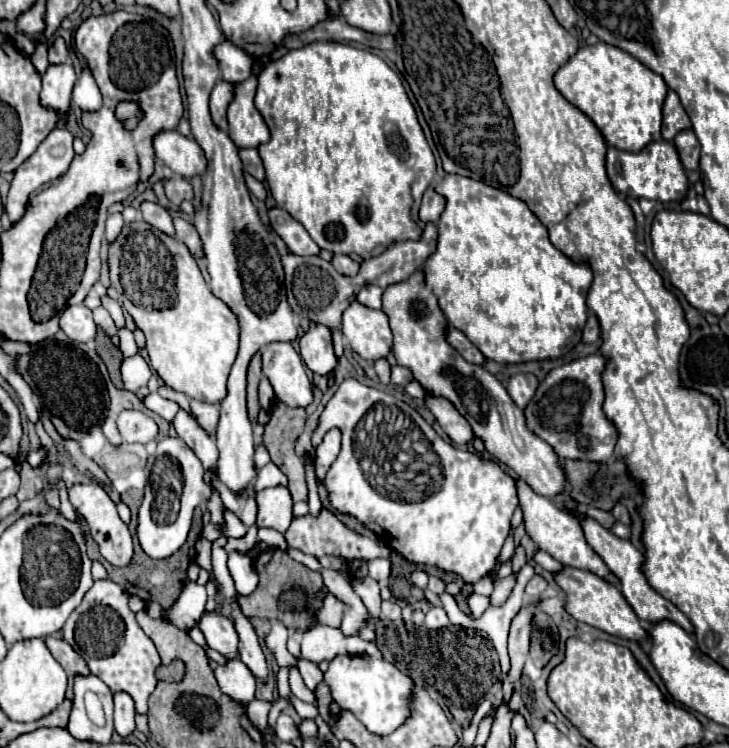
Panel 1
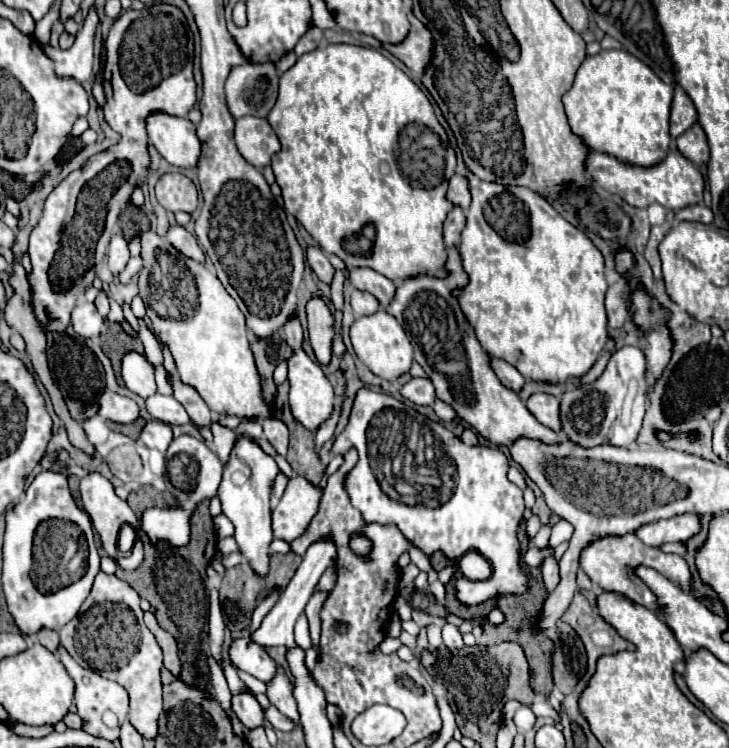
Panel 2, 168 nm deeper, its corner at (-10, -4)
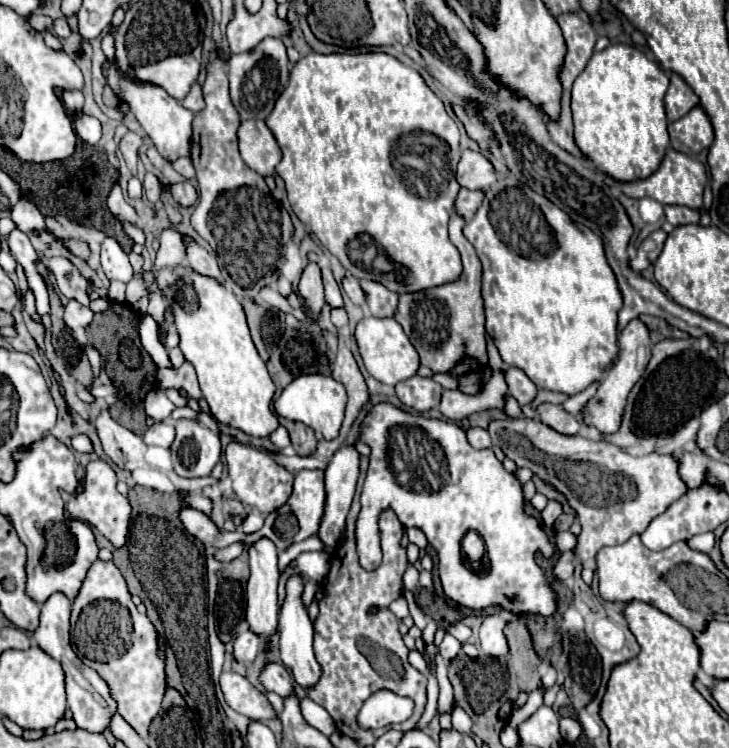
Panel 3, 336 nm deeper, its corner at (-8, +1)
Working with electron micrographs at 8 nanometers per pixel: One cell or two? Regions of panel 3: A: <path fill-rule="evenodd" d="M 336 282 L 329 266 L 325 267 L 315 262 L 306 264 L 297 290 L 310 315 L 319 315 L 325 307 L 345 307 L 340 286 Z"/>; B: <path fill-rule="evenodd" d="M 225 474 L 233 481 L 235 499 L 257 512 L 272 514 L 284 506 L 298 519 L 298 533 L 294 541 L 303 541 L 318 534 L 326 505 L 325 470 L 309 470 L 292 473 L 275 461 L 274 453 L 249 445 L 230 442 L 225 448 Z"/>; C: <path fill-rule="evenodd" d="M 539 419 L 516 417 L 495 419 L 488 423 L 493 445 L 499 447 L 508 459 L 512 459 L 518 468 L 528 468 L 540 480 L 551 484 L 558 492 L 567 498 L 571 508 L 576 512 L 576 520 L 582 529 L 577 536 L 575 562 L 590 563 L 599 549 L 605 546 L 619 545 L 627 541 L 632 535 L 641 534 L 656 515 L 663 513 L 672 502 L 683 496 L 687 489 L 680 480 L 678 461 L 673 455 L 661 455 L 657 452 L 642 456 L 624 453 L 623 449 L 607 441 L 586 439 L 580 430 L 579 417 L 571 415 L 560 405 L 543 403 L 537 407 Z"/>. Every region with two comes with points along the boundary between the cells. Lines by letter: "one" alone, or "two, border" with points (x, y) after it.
A: two, border (322, 266), (320, 272), (326, 306)
B: two, border (295, 474), (292, 481), (291, 494), (284, 503), (284, 506)
C: two, border (538, 419), (562, 434), (581, 434)

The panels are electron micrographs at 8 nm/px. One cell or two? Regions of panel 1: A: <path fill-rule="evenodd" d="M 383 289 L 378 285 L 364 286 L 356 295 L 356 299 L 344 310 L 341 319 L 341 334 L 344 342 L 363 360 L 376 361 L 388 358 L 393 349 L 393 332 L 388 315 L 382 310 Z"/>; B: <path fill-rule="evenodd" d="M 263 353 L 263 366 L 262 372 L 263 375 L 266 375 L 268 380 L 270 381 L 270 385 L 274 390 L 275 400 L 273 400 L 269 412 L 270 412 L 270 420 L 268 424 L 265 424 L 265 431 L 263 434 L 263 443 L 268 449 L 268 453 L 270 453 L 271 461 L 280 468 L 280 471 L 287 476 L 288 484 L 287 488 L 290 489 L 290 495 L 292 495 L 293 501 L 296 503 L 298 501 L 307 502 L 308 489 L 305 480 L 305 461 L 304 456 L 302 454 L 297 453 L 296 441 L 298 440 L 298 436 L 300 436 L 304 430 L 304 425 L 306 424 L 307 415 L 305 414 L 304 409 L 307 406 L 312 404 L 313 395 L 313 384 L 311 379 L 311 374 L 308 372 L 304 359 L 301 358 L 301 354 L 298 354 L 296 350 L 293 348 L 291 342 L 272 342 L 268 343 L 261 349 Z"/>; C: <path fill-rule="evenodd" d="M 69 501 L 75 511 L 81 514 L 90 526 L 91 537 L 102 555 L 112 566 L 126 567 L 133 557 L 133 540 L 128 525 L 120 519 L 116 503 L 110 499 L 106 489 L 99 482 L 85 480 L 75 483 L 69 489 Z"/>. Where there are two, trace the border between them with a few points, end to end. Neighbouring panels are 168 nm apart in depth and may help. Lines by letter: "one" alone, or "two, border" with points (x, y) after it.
A: two, border (355, 300), (368, 307), (381, 309)
B: two, border (275, 399), (280, 399), (291, 407), (301, 407), (303, 409)
C: one

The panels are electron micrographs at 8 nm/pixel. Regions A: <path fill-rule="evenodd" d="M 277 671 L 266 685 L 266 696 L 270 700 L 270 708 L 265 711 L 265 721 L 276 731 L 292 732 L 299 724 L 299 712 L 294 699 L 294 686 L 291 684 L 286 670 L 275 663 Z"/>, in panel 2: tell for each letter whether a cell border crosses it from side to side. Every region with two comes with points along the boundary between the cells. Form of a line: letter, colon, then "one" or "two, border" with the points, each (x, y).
A: two, border (271, 705), (273, 704), (277, 707), (296, 725)

